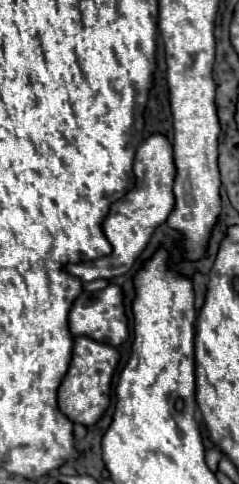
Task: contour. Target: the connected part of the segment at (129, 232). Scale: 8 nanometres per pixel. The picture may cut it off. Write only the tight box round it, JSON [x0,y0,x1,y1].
[67,134,177,282]

